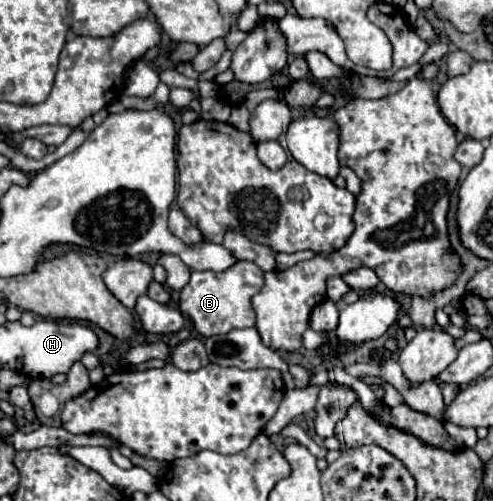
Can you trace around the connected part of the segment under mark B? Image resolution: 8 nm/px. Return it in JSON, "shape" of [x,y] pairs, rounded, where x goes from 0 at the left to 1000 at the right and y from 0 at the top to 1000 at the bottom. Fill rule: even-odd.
{"shape":[[[481,521],[473,533],[436,545],[436,541],[387,541],[387,557],[383,565],[367,577],[367,593],[363,593],[363,617],[367,625],[383,629],[391,637],[396,657],[412,669],[412,673],[428,673],[428,669],[452,669],[469,657],[493,657],[493,653],[513,653],[517,649],[517,625],[509,613],[509,593],[529,577],[533,569],[533,541],[509,525],[509,521]]]}

